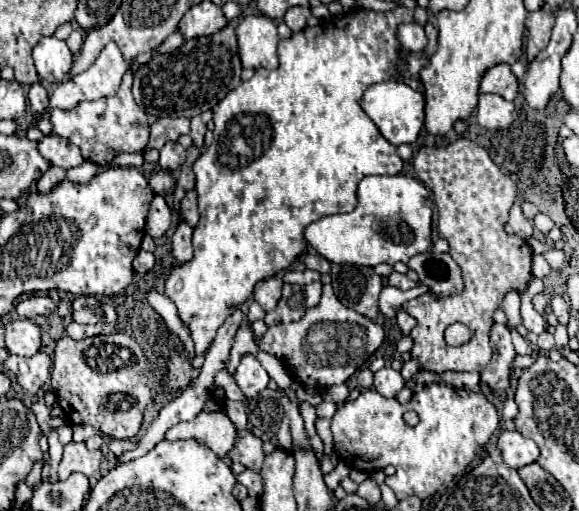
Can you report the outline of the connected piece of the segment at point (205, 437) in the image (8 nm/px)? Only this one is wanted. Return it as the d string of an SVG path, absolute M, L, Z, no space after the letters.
M200 412L194 420L190 422L180 422L176 424L174 428L170 428L164 436L164 440L190 440L194 438L196 442L208 446L218 458L226 458L230 448L234 446L234 440L236 440L236 428L234 424L230 422L230 418L226 414L212 414L212 412Z

